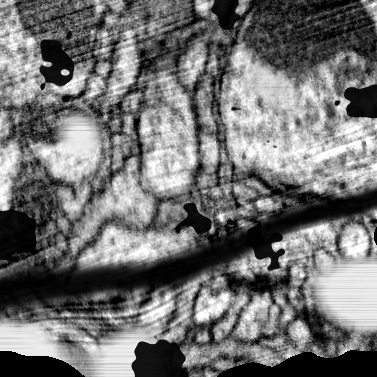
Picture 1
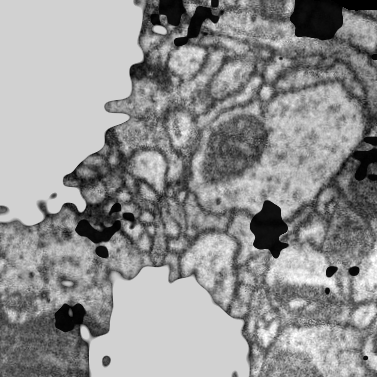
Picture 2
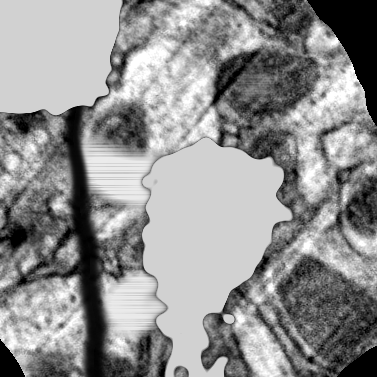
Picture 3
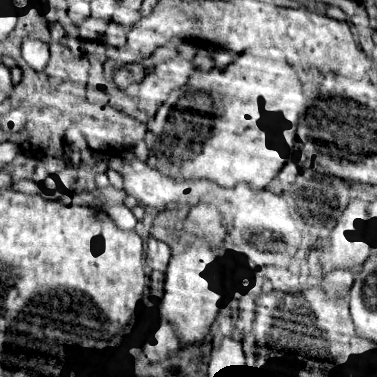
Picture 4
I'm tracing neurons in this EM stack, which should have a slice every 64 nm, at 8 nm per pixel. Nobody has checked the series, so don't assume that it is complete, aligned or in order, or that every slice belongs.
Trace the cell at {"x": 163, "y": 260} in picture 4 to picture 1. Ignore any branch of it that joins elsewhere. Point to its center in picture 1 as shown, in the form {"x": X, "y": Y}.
{"x": 208, "y": 148}

